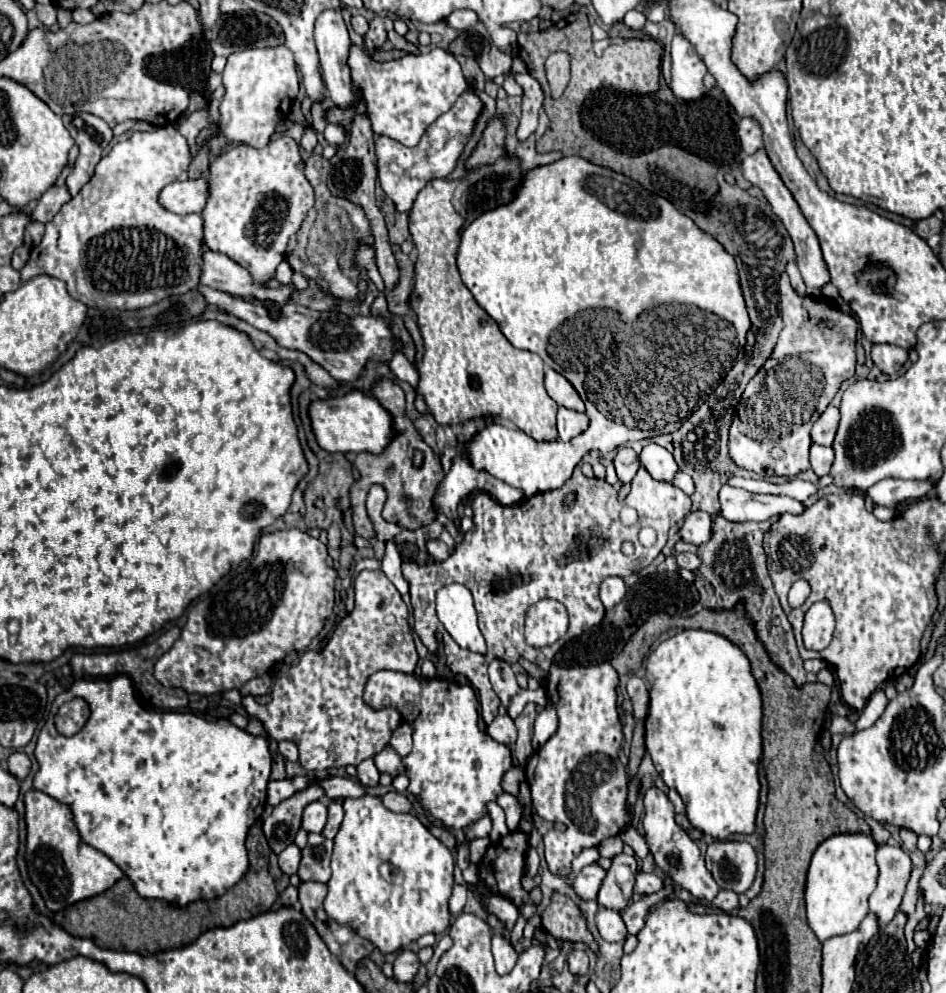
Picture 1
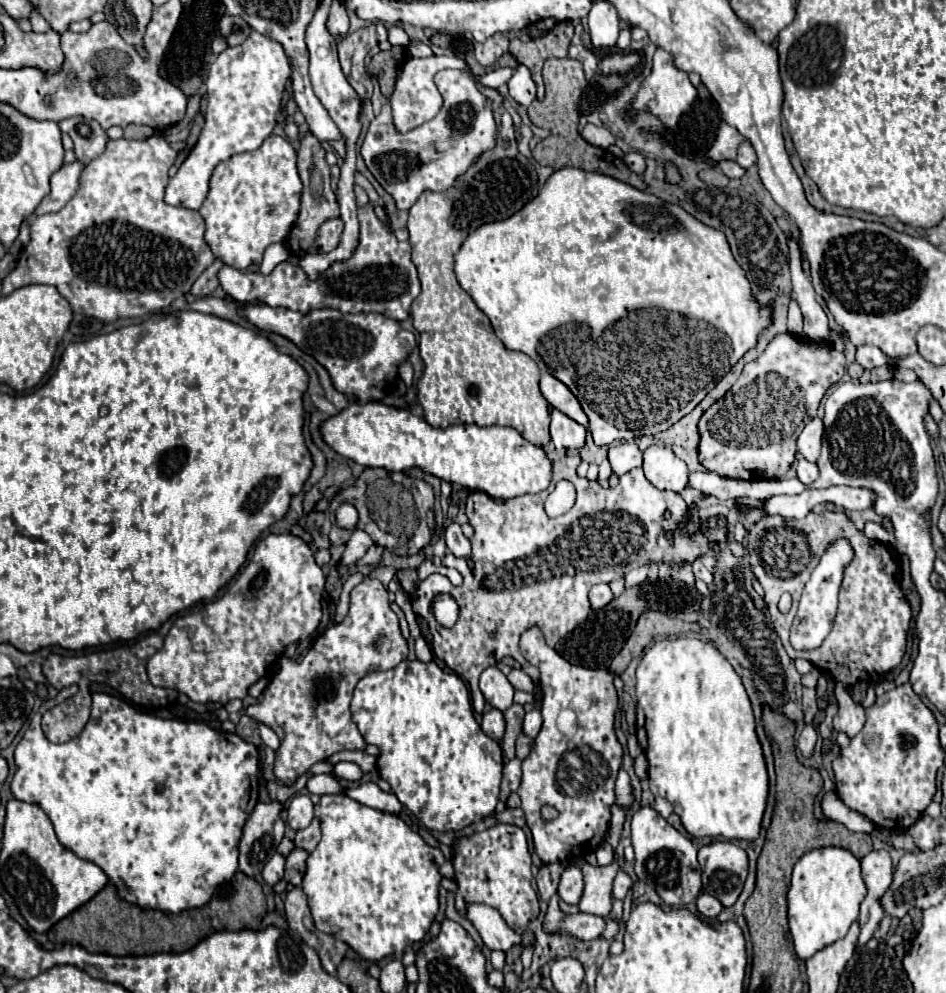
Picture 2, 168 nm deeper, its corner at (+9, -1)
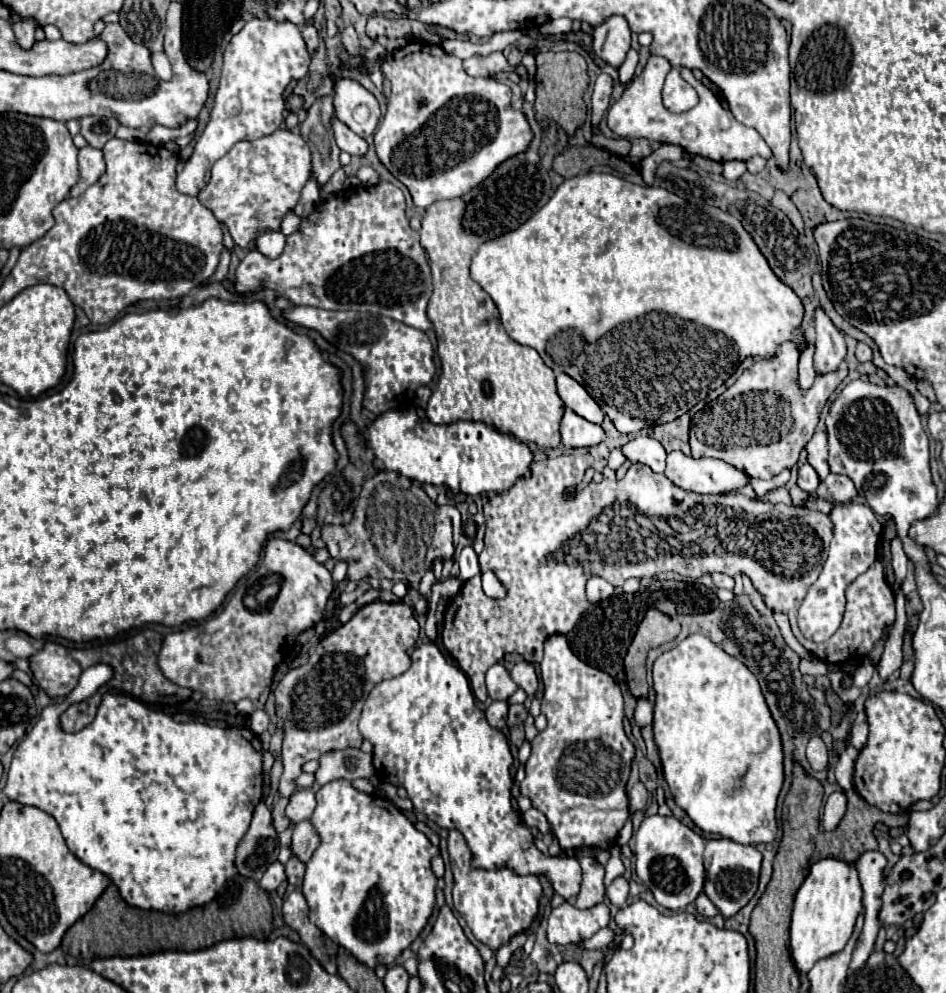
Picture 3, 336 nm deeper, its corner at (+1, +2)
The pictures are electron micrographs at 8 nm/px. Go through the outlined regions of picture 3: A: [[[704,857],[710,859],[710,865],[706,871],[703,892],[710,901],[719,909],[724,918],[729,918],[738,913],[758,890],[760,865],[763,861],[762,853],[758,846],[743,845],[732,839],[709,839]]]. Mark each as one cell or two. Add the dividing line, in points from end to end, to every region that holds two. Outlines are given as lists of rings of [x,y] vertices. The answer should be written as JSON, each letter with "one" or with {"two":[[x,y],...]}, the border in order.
{"A":"one"}

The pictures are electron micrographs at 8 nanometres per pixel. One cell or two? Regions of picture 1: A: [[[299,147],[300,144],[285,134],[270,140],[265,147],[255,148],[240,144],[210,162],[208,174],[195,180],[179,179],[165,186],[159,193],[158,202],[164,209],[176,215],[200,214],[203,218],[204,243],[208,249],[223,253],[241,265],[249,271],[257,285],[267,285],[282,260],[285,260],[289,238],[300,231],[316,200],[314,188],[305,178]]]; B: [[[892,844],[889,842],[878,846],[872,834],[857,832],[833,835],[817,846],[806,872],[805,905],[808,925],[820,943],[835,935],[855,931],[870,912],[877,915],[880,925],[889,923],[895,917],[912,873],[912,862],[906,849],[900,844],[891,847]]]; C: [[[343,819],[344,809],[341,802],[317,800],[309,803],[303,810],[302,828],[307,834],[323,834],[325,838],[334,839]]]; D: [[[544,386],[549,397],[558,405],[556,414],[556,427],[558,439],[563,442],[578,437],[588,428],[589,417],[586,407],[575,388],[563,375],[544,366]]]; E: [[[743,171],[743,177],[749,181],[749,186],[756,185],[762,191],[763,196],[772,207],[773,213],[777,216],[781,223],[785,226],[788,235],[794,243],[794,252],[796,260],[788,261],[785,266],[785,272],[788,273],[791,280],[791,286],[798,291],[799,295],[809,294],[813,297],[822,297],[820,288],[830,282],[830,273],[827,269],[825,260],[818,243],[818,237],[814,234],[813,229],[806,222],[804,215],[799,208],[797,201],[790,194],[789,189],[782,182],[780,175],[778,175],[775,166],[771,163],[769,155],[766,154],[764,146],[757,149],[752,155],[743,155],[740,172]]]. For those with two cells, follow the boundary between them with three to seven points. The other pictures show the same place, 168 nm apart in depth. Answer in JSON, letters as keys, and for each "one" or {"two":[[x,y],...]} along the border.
{"A":{"two":[[206,174],[208,195],[200,214]]},"B":{"two":[[878,846],[875,854],[877,879],[875,888],[867,900],[870,911]]},"C":{"two":[[328,803],[327,820],[322,833]]},"D":{"two":[[558,406],[562,405],[585,412]]},"E":{"two":[[796,260],[801,277],[806,293]]}}

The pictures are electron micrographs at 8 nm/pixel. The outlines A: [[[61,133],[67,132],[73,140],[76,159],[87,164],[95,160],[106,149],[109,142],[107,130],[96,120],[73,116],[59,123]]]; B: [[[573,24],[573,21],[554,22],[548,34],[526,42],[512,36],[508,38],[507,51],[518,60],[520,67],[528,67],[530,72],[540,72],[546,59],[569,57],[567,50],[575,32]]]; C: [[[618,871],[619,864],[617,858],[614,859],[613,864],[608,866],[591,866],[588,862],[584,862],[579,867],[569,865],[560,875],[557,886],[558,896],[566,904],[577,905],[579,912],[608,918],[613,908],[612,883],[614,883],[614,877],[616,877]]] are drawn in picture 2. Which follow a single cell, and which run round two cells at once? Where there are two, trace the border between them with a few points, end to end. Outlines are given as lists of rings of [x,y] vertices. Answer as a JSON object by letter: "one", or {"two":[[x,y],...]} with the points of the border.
{"A":"one","B":"one","C":{"two":[[579,867],[583,878],[583,889],[577,905]]}}

